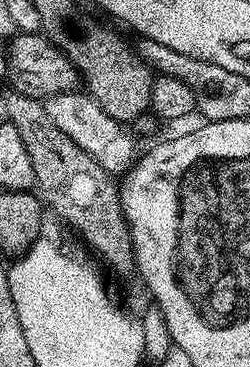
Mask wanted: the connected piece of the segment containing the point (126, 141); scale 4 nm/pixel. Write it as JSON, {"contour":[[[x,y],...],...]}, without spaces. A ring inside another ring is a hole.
{"contour":[[[76,89],[51,96],[45,99],[43,104],[46,113],[49,114],[49,119],[67,137],[80,145],[81,149],[97,160],[101,169],[105,169],[108,175],[122,177],[134,166],[139,155],[139,148],[137,149],[136,141],[127,131],[129,129],[118,119],[109,117],[91,95]]]}

